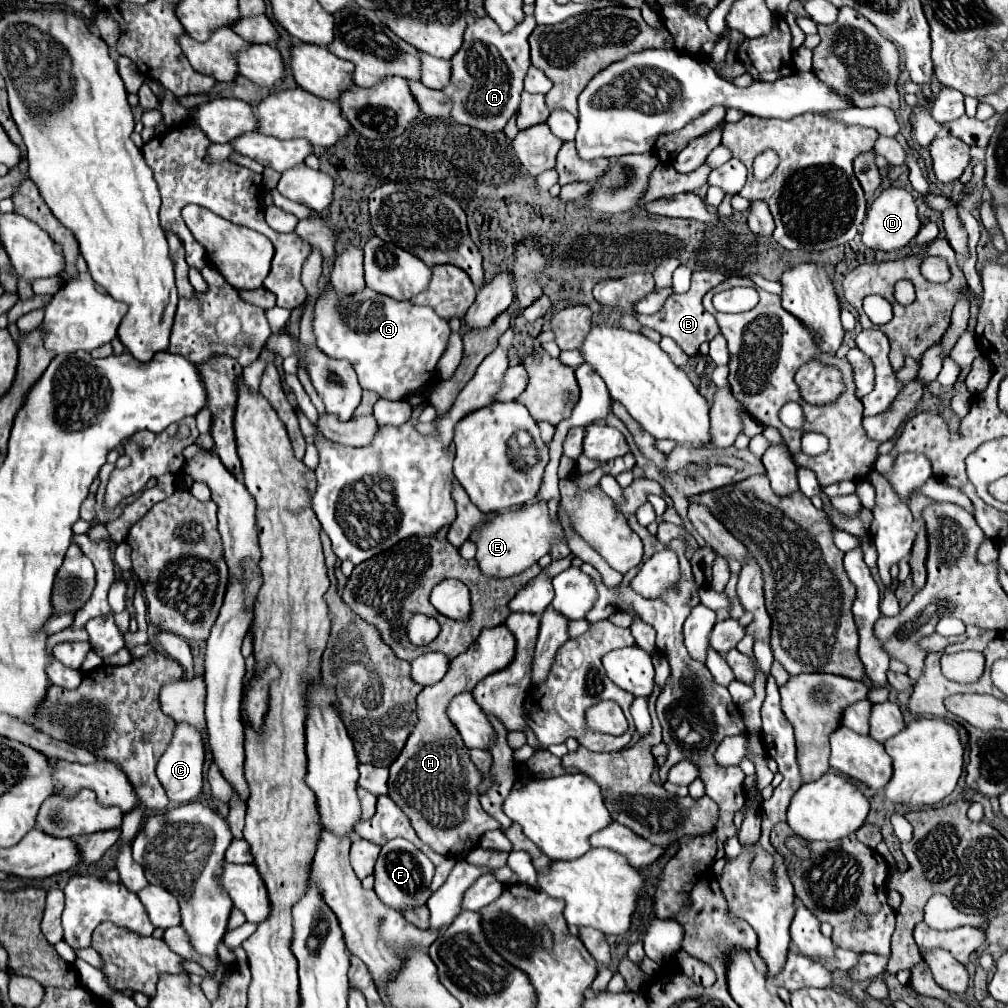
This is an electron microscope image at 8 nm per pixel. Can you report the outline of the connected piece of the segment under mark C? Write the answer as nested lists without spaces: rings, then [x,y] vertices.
[[[177,723],[173,741],[157,765],[157,777],[167,797],[173,803],[185,805],[185,803],[193,803],[199,797],[201,787],[203,787],[203,761],[205,761],[205,753],[203,753],[201,735],[197,733],[197,729],[187,723]]]

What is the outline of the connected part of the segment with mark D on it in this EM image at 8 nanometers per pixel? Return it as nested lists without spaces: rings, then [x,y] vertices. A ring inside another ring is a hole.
[[[887,187],[881,191],[881,195],[869,205],[867,209],[867,219],[863,221],[863,243],[871,249],[881,249],[881,251],[895,251],[905,247],[919,231],[921,223],[917,219],[917,205],[915,199],[909,191],[903,187]]]

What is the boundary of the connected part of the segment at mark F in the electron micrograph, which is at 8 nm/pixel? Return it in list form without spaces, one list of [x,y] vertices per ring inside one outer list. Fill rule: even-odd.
[[[395,837],[381,847],[379,859],[375,863],[375,873],[373,873],[375,893],[385,905],[395,907],[397,911],[425,905],[427,899],[431,897],[429,885],[433,879],[433,871],[435,871],[435,867],[427,855],[423,855],[411,841]]]

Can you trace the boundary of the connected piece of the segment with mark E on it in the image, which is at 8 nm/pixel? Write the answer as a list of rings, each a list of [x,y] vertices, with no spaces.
[[[537,501],[537,503],[527,505],[523,511],[499,513],[497,519],[479,527],[471,535],[471,541],[477,543],[475,559],[477,559],[477,563],[485,575],[489,575],[489,577],[511,577],[511,575],[525,571],[533,563],[537,563],[543,555],[547,555],[551,551],[551,547],[555,543],[567,541],[567,535],[565,535],[563,523],[561,523],[561,515],[551,517],[547,503]]]

